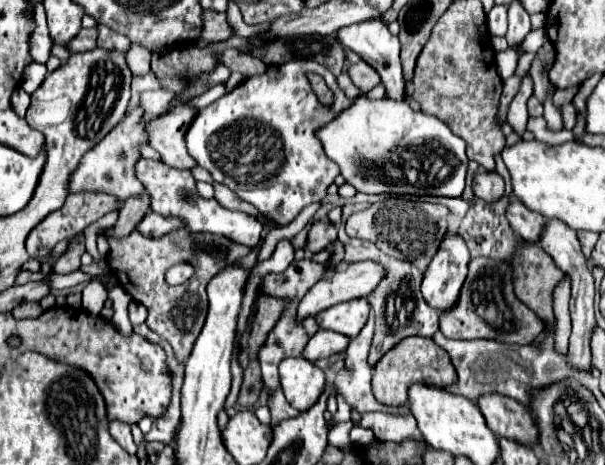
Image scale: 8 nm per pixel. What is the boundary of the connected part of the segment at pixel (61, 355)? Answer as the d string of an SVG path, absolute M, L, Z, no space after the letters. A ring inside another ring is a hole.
M72 306L44 310L44 314L38 316L38 328L34 324L34 336L36 334L40 354L90 374L106 402L110 422L118 420L132 426L144 416L152 420L164 416L172 396L172 372L166 364L166 352L162 346L152 344L136 332L122 336L110 320Z

